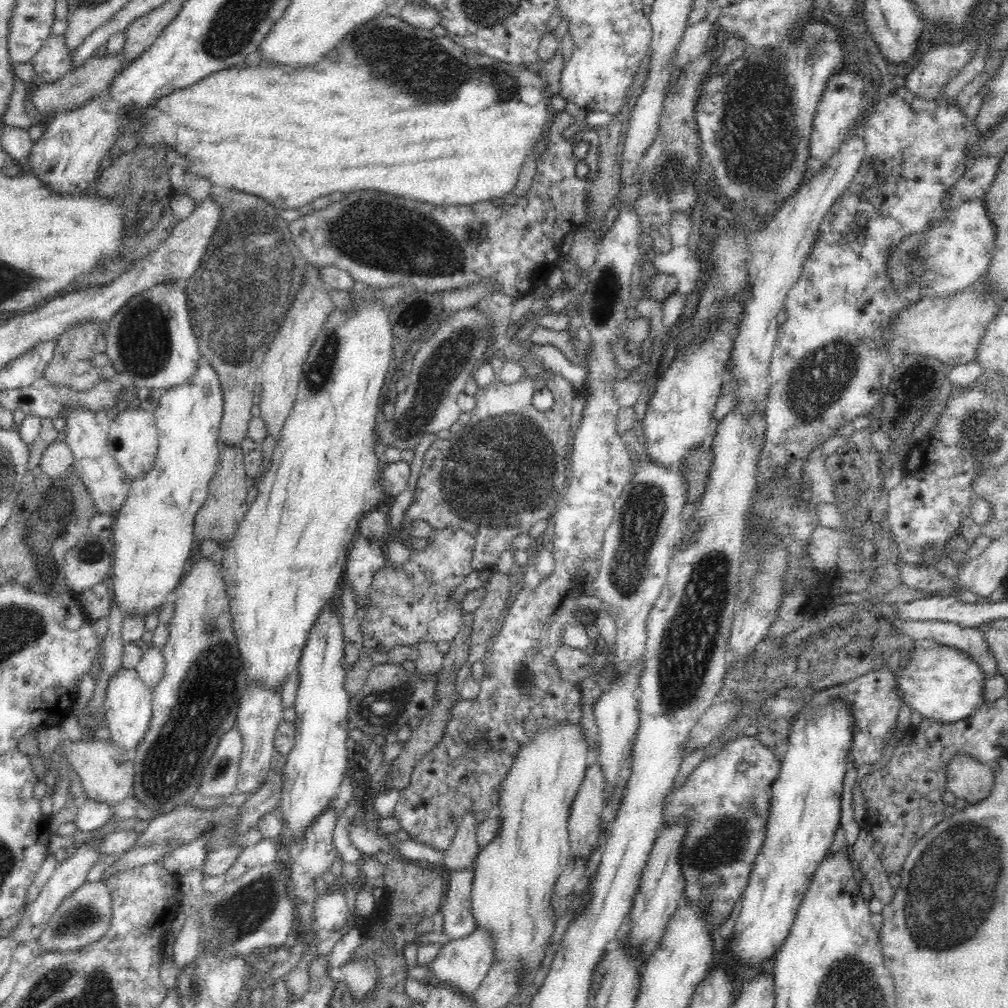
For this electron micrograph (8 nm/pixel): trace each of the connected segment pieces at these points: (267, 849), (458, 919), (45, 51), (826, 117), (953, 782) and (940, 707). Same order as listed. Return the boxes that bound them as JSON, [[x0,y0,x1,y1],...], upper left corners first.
[[225,837,279,880],[440,866,476,940],[32,35,74,83],[810,68,866,165],[946,753,994,804],[895,645,985,723]]

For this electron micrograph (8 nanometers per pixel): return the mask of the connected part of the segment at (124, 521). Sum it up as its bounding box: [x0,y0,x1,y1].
[109,358,224,618]

